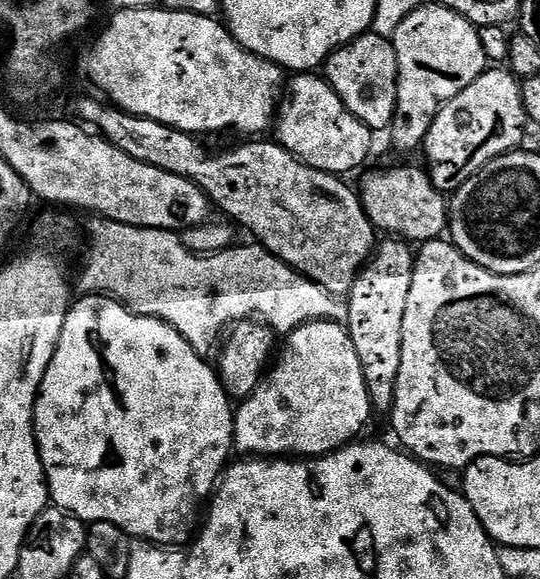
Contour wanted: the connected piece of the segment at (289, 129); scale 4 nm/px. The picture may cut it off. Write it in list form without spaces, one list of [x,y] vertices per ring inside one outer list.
[[[295,73],[286,80],[285,86],[281,92],[281,98],[277,103],[277,114],[273,120],[273,132],[274,131],[274,138],[281,147],[285,148],[288,154],[296,155],[301,162],[309,164],[313,169],[317,169],[318,171],[327,171],[331,175],[347,177],[347,174],[349,174],[350,171],[357,170],[358,167],[361,166],[362,163],[371,155],[371,138],[373,138],[371,128],[366,127],[366,125],[364,125],[352,111],[347,110],[347,107],[341,101],[341,97],[337,97],[337,93],[333,88],[331,88],[330,83],[328,83],[326,78],[319,73]]]

